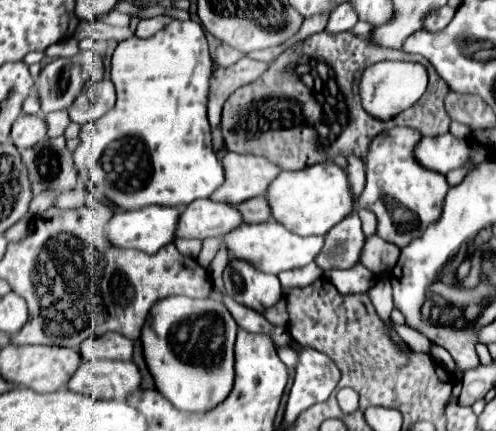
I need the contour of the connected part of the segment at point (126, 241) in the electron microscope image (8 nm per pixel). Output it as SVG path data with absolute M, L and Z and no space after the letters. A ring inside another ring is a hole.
M145 206L145 208L129 210L129 212L119 210L119 212L115 212L115 216L105 226L105 236L117 248L133 248L133 250L141 250L147 254L155 254L165 244L175 240L179 216L181 216L179 208L165 208L165 206Z

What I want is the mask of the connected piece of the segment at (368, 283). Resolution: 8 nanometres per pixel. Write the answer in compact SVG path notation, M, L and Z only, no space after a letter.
M353 266L349 270L327 270L325 278L341 292L341 294L363 294L375 284L375 276L365 272L365 266Z

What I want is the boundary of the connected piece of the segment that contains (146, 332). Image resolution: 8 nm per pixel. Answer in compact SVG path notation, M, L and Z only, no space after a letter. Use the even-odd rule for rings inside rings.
M169 296L159 300L141 332L145 360L157 390L185 412L207 412L217 408L233 388L233 346L237 324L219 300L193 300Z

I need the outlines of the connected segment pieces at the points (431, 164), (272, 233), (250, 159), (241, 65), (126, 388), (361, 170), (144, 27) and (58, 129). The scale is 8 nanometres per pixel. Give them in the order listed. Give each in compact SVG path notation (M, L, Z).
M451 132L425 136L415 148L415 158L425 168L435 172L451 172L455 168L467 168L471 172L477 168L471 160L471 142L455 138Z
M269 220L263 224L241 224L233 232L225 234L223 242L233 252L235 258L243 258L251 262L261 272L279 274L283 270L295 270L295 268L303 268L315 262L317 252L321 252L321 246L325 244L325 236L303 238L289 232L283 224L277 224L277 220Z
M227 152L223 158L225 182L213 192L213 200L225 204L241 204L249 198L263 196L269 184L279 176L281 168L265 160L265 156L245 156Z
M241 58L237 64L229 68L215 68L213 70L213 80L209 86L209 96L207 96L207 116L211 130L219 126L221 120L221 106L223 102L241 86L257 80L265 68L269 68L267 62L259 62L253 58Z
M95 360L83 362L69 380L67 388L89 394L93 398L117 400L127 398L141 384L141 374L135 362L123 360Z
M349 154L347 162L349 162L349 166L347 166L349 184L353 190L353 196L357 198L361 194L361 190L365 188L365 166L363 166L363 160L359 160L355 154Z
M159 16L159 18L143 18L139 24L137 24L137 30L135 30L135 36L139 38L151 38L155 32L159 32L161 28L165 28L169 24L169 16Z
M59 110L59 112L51 112L45 114L45 122L47 122L47 136L61 136L65 132L65 128L69 126L69 112L67 110Z

